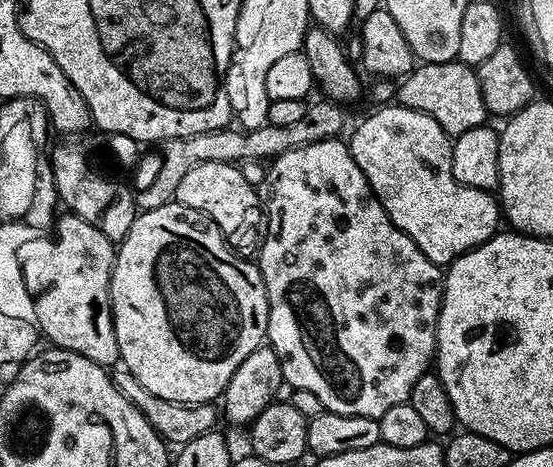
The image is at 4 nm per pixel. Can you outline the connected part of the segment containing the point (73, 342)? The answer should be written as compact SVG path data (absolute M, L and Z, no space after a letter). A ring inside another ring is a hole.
M70 213L64 216L54 224L53 233L40 234L19 247L25 283L47 283L47 288L34 296L33 319L40 332L52 339L50 342L54 346L81 353L81 357L89 357L89 361L111 369L120 362L116 327L110 324L111 270L117 247L101 229L93 229L89 221ZM101 310L107 334L97 333L95 327L95 315Z

